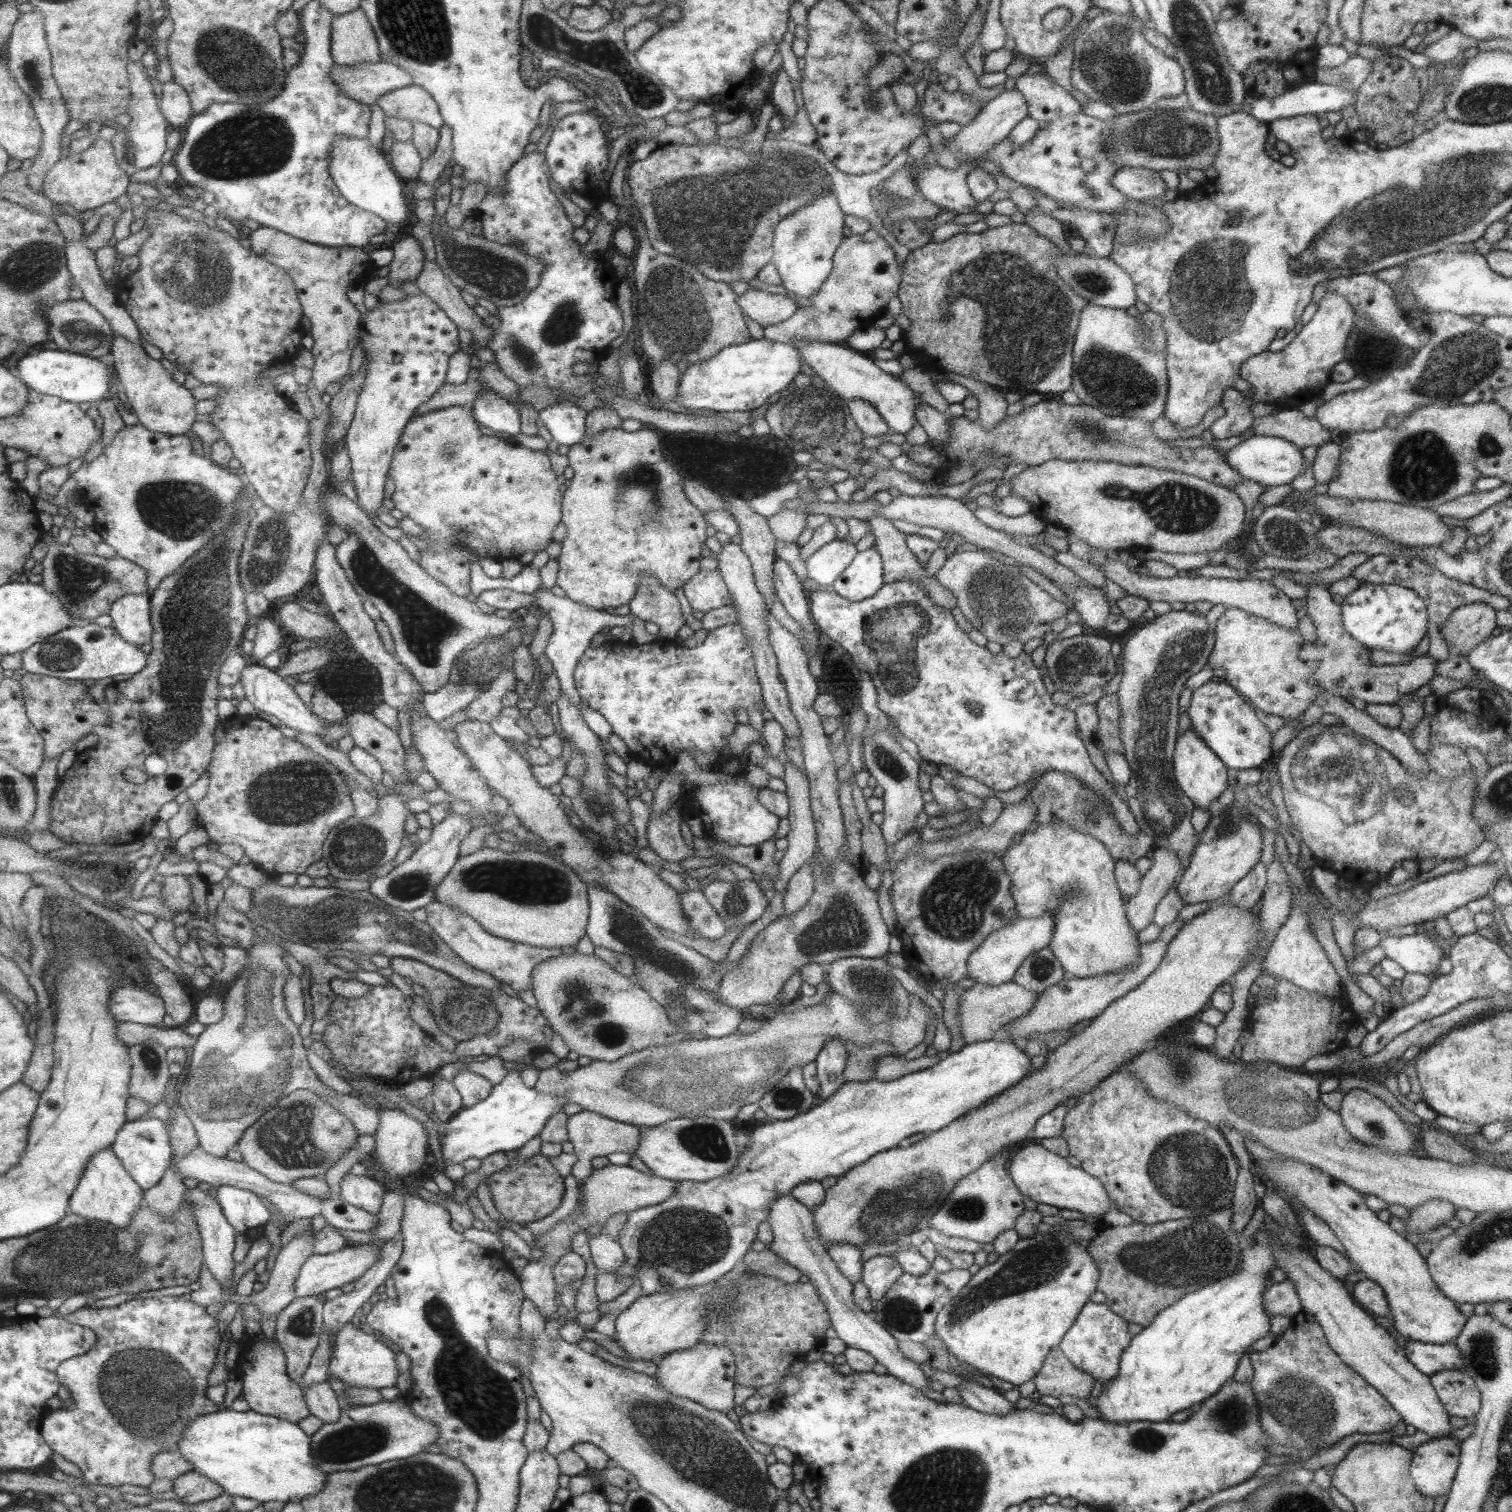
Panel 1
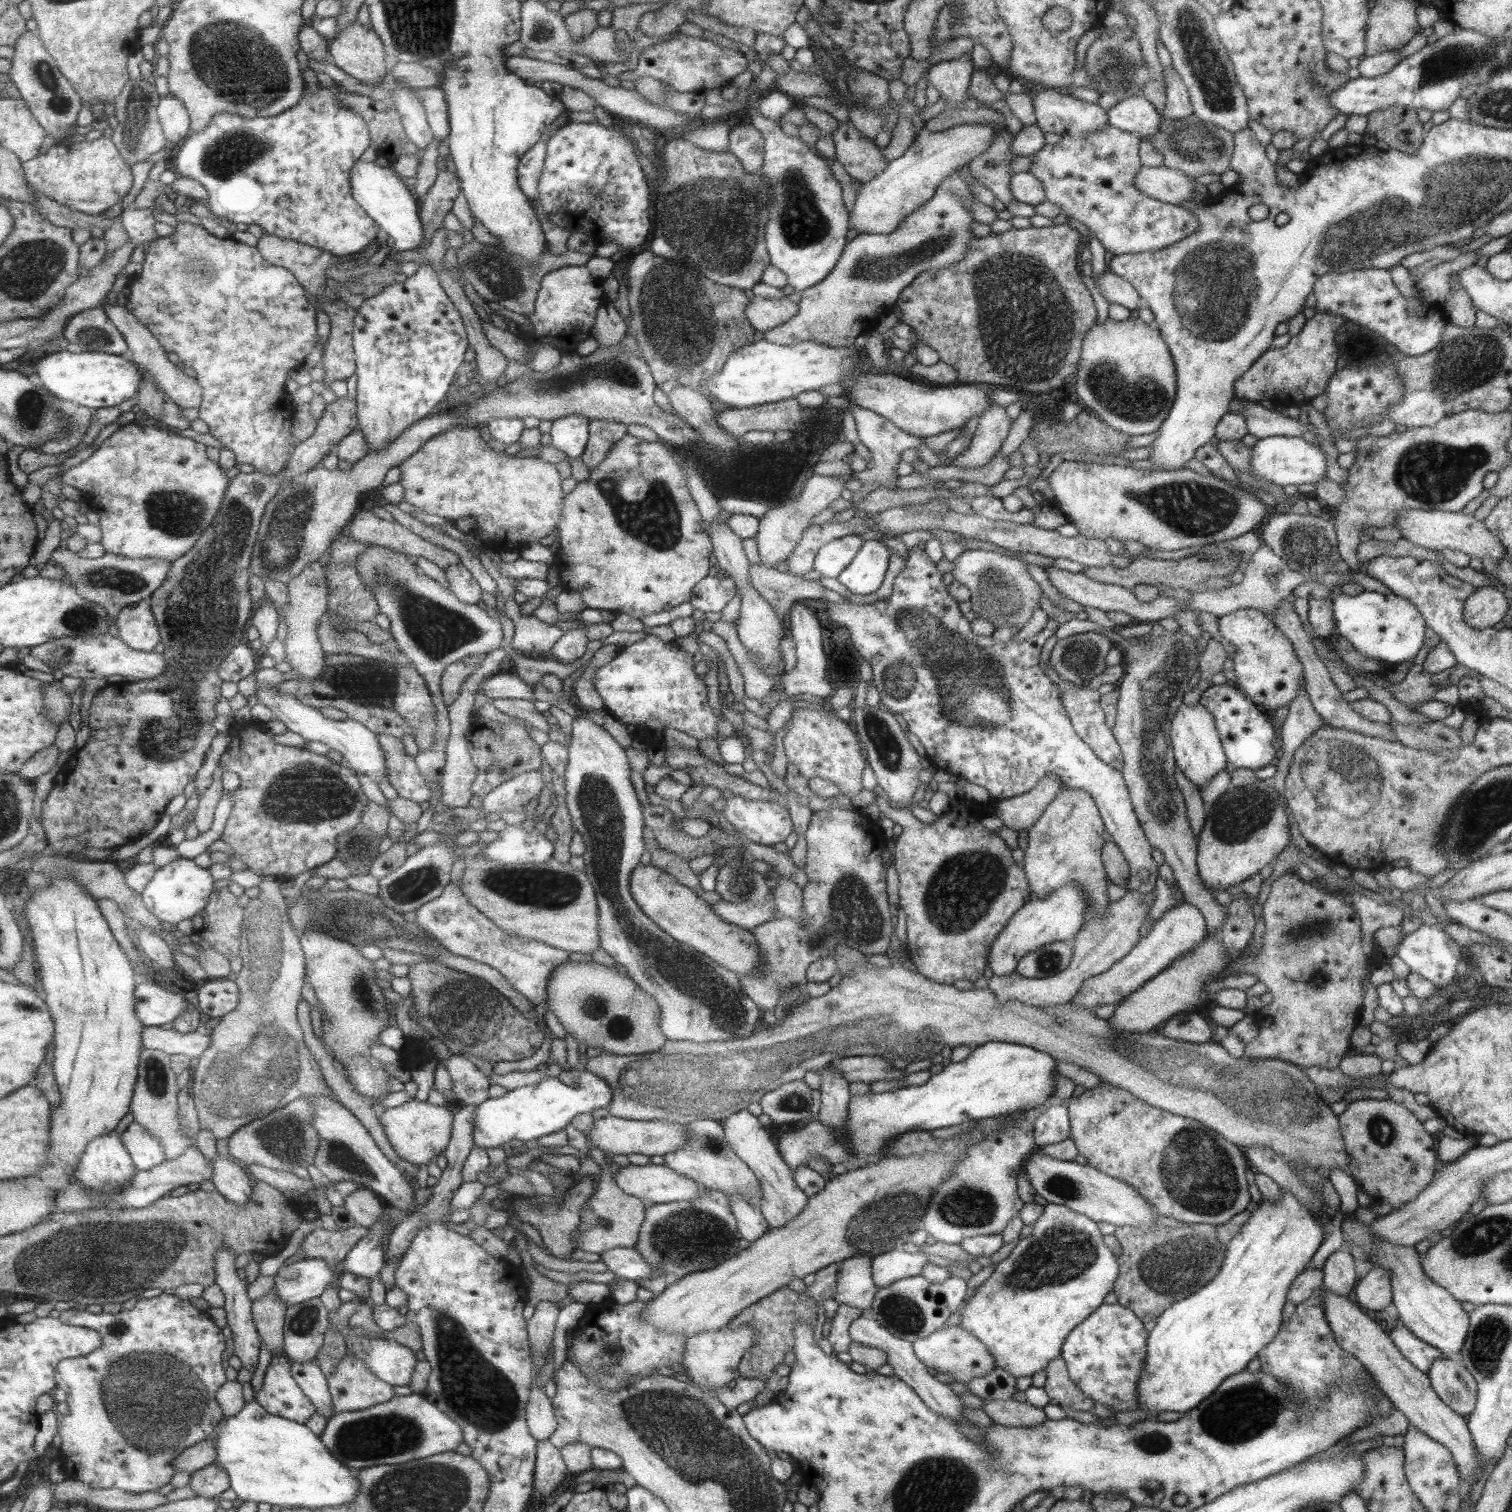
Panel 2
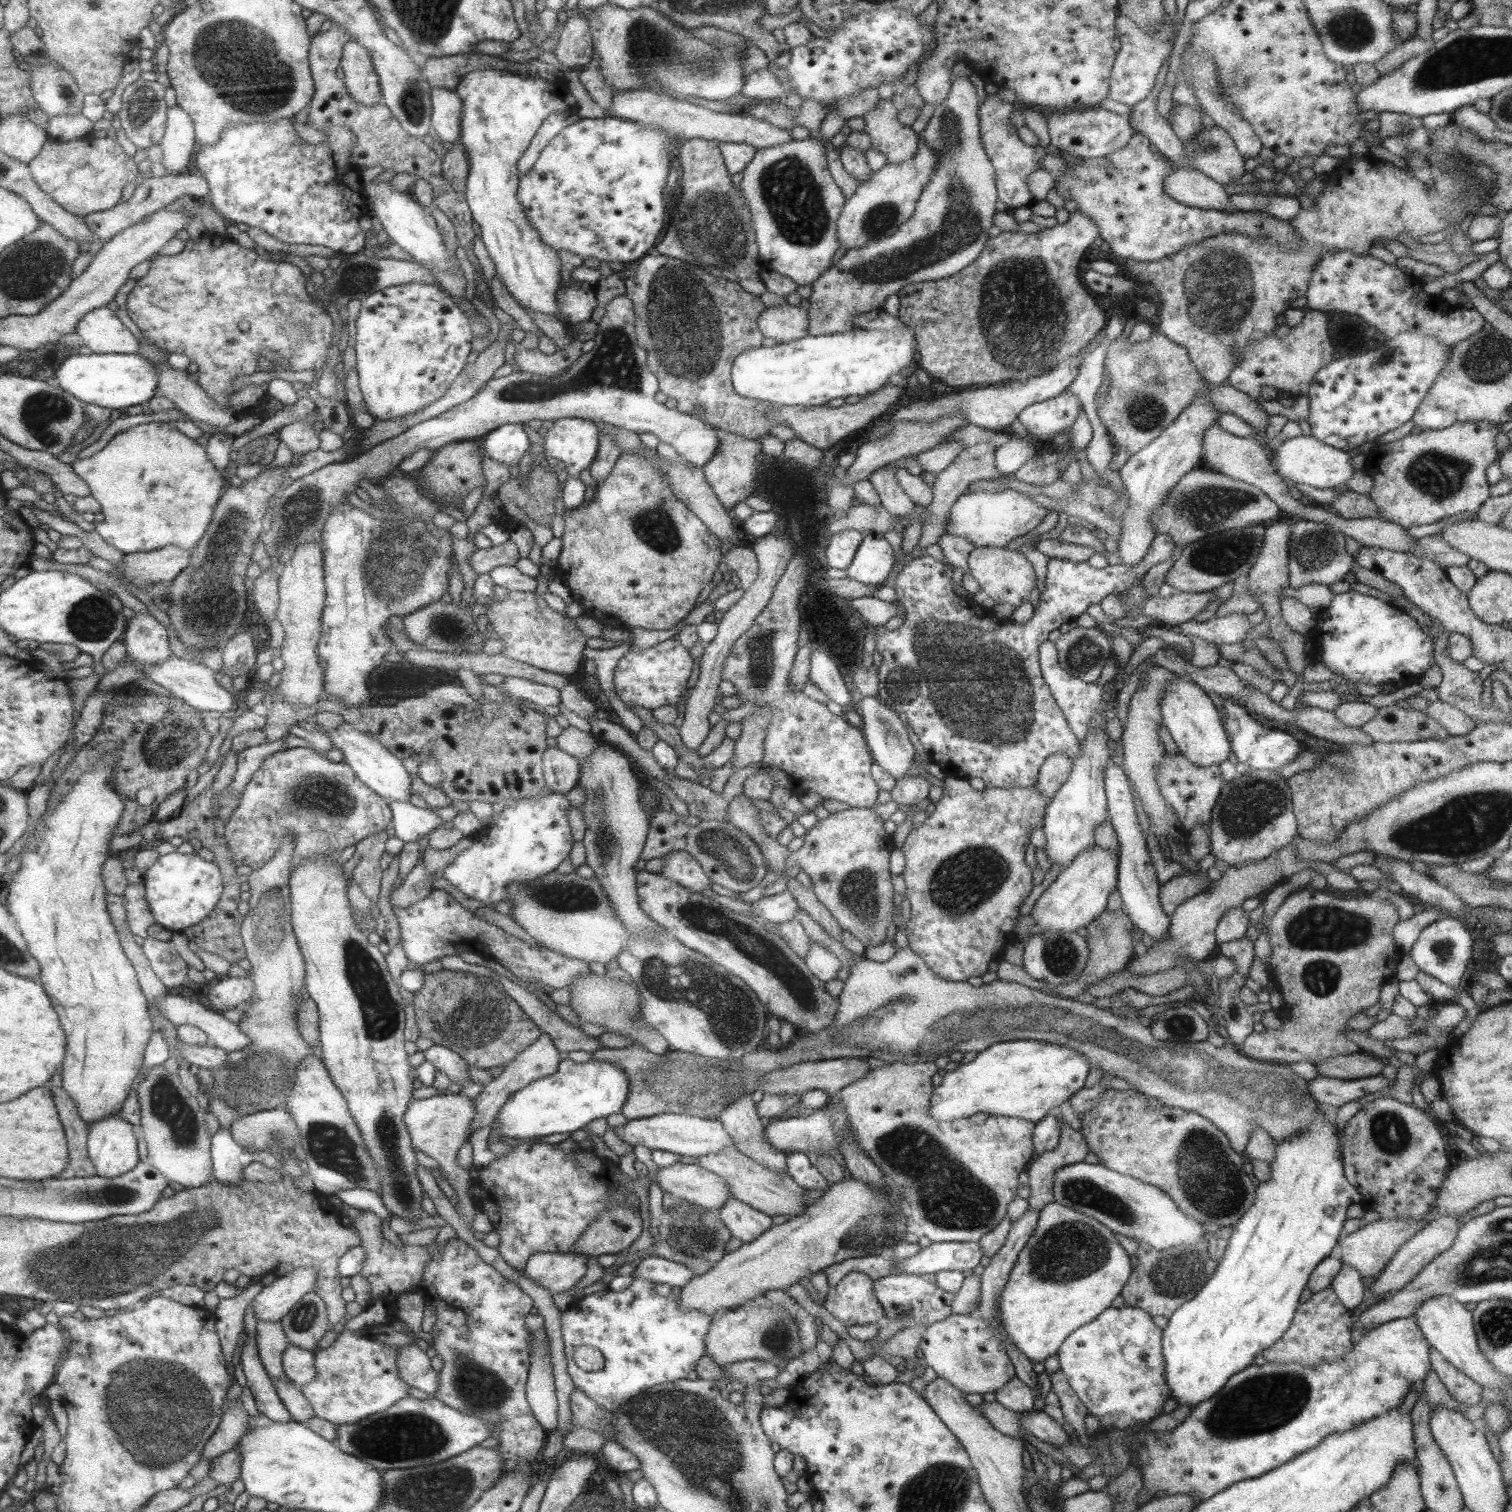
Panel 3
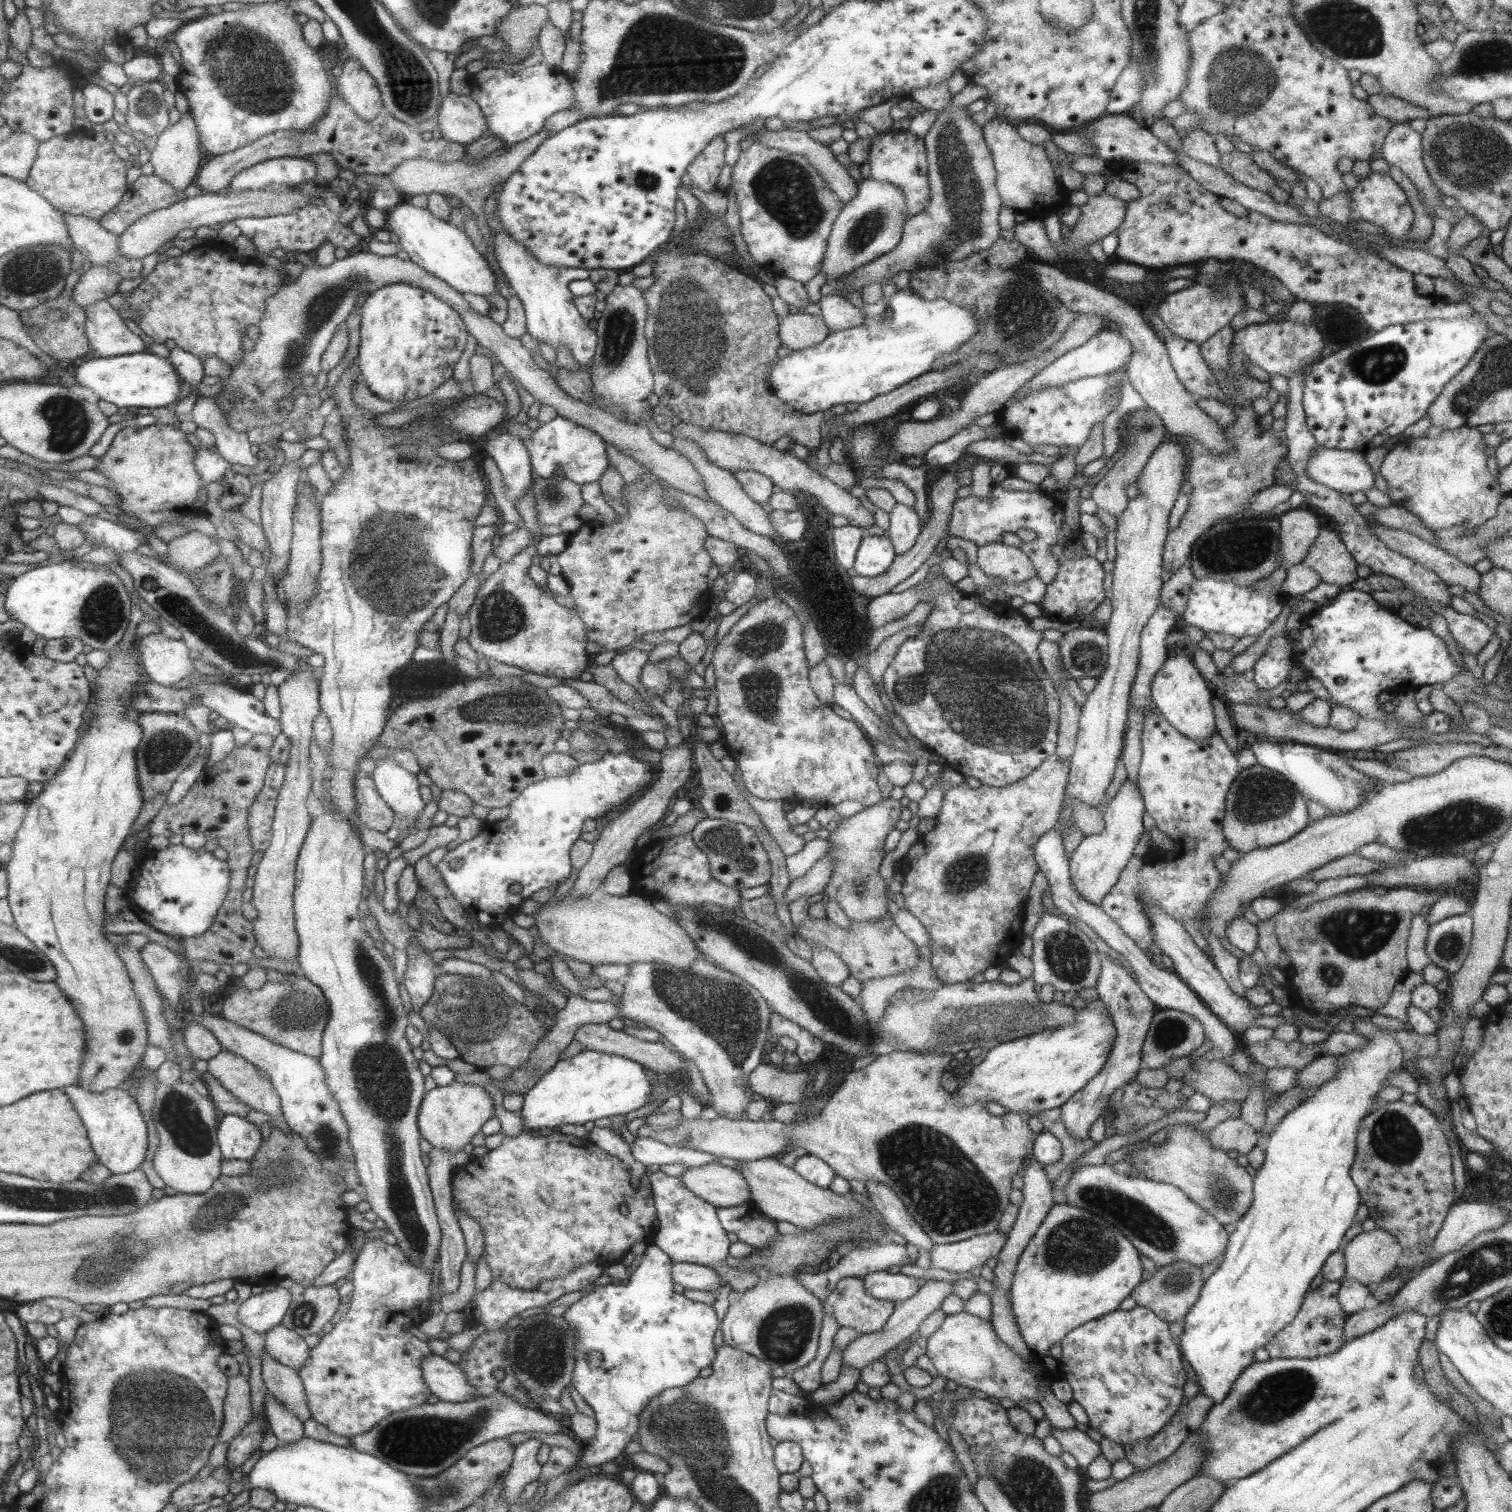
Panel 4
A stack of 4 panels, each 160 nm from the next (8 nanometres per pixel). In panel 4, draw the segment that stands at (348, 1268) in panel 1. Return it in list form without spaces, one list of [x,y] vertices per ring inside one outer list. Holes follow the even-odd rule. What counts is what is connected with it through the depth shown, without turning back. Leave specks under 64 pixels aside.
[[[277,1285],[273,1290],[251,1295],[240,1305],[237,1318],[243,1325],[263,1335],[284,1322],[292,1302],[292,1292]]]

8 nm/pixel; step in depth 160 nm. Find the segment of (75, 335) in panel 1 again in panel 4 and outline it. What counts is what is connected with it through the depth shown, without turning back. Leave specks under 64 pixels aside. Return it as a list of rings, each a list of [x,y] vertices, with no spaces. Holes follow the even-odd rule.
[[[101,300],[86,308],[88,322],[86,324],[86,333],[93,352],[99,357],[116,357],[121,355],[135,354],[145,350],[145,340],[129,330],[125,320],[120,312],[115,310],[107,300]]]

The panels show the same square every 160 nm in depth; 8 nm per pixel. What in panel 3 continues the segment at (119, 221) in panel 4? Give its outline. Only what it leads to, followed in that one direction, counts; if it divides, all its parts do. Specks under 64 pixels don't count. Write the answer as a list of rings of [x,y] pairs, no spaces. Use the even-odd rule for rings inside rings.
[[[191,172],[187,174],[171,174],[163,177],[153,177],[144,180],[139,187],[136,188],[134,195],[126,202],[121,202],[116,208],[105,210],[103,212],[93,212],[85,216],[85,221],[89,225],[89,229],[99,240],[109,240],[117,237],[127,228],[133,227],[143,220],[149,218],[152,214],[159,210],[166,209],[171,206],[175,200],[188,196],[195,200],[209,199],[211,196],[211,187],[207,183],[207,178],[201,173]]]

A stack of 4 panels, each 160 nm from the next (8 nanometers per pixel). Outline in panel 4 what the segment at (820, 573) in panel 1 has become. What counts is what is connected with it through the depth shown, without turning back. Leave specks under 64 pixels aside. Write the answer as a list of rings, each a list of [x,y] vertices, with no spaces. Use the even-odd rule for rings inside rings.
[[[851,524],[835,527],[832,530],[833,552],[836,561],[845,571],[852,568],[854,556],[864,535],[865,532],[861,527]]]

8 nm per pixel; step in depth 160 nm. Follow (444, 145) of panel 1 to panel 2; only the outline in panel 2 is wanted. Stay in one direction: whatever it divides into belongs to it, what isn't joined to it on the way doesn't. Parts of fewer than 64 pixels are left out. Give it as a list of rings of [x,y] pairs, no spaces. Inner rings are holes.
[[[434,138],[429,146],[424,149],[423,158],[420,160],[420,168],[416,185],[412,188],[415,195],[422,200],[431,191],[431,188],[437,183],[439,179],[439,148],[443,144],[443,138]]]

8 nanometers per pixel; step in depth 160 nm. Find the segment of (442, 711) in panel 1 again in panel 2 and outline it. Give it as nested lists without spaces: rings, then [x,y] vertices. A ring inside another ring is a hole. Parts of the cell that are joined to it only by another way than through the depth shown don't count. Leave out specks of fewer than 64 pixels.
[[[515,672],[493,673],[481,684],[481,693],[490,702],[503,698],[533,701],[533,686],[522,682]]]

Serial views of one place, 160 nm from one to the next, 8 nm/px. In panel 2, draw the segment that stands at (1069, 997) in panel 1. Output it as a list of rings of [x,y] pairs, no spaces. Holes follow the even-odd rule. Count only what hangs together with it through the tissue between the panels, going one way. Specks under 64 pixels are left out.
[[[1179,902],[1167,909],[1163,916],[1157,920],[1152,929],[1133,948],[1116,963],[1113,963],[1101,974],[1085,979],[1079,990],[1070,998],[1070,1004],[1078,1004],[1093,1011],[1099,1004],[1112,1004],[1124,999],[1129,993],[1135,992],[1149,979],[1167,968],[1169,964],[1178,959],[1184,952],[1190,951],[1206,935],[1207,926],[1201,913],[1191,904]]]

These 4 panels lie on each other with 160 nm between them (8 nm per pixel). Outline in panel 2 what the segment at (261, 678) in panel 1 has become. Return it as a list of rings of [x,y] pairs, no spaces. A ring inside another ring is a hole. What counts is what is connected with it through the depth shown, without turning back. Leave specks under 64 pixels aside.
[[[278,686],[259,687],[255,691],[261,705],[269,708],[273,717],[279,719],[287,726],[287,730],[302,735],[306,740],[317,740],[328,744],[333,750],[338,751],[343,756],[343,763],[357,772],[369,776],[375,783],[383,782],[385,778],[389,780],[389,769],[385,751],[379,744],[379,735],[362,722],[353,719],[338,721],[326,718],[321,709],[311,708],[309,704],[303,704],[299,698],[285,694]]]

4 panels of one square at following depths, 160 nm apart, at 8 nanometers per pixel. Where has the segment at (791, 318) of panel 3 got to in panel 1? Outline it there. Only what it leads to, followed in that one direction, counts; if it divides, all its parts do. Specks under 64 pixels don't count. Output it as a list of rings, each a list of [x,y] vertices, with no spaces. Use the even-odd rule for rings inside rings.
[[[751,287],[737,295],[736,302],[746,318],[754,320],[762,327],[787,320],[797,308],[791,296],[768,294]]]

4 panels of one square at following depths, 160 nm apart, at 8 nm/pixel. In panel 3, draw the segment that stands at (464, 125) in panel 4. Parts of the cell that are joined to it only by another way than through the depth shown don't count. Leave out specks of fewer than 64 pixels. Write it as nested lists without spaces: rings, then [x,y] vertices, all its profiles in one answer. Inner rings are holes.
[[[443,87],[432,88],[432,128],[441,142],[457,144],[462,133],[462,98]]]

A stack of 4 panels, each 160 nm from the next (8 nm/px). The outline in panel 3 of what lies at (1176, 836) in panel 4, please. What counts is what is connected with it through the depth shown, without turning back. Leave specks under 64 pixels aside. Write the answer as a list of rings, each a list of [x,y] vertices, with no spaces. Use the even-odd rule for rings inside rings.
[[[1164,752],[1160,765],[1157,767],[1157,773],[1155,773],[1155,782],[1157,782],[1159,794],[1172,808],[1178,822],[1181,822],[1185,829],[1193,825],[1201,825],[1207,830],[1212,806],[1225,784],[1218,765],[1201,768],[1191,764],[1180,752],[1177,752],[1175,757]]]

